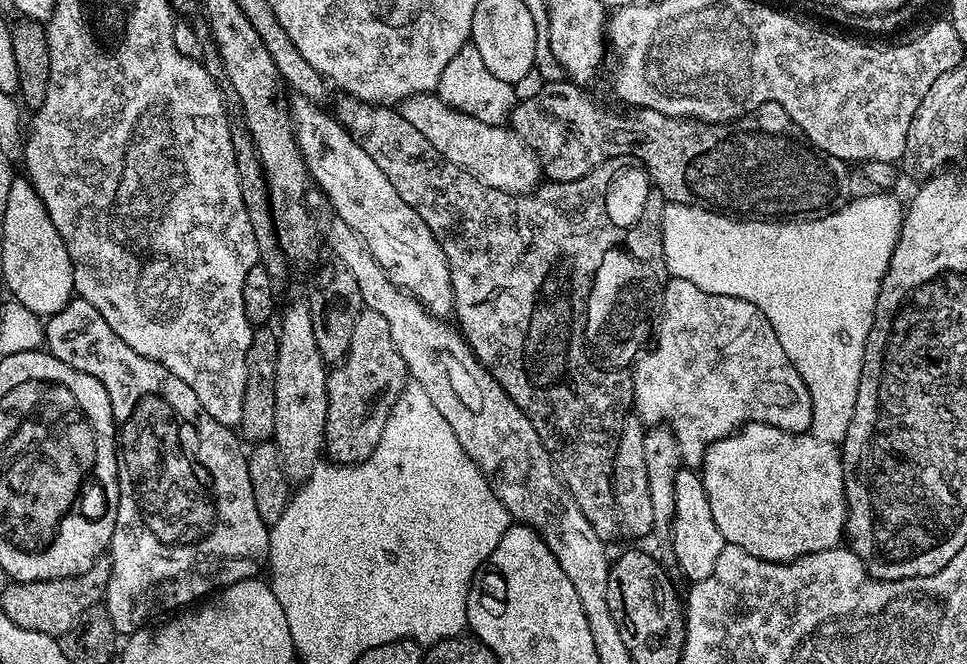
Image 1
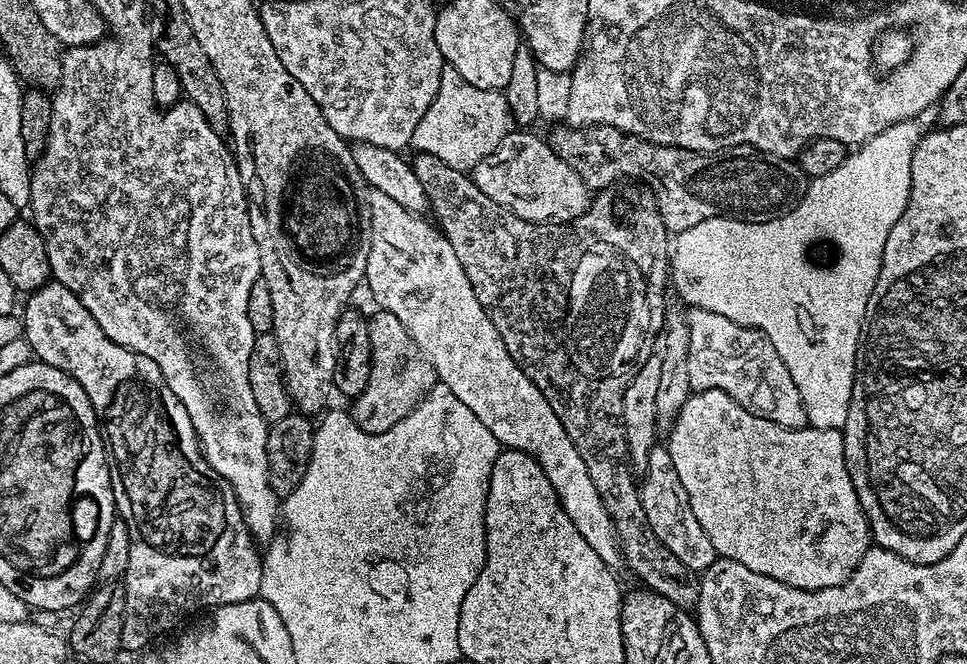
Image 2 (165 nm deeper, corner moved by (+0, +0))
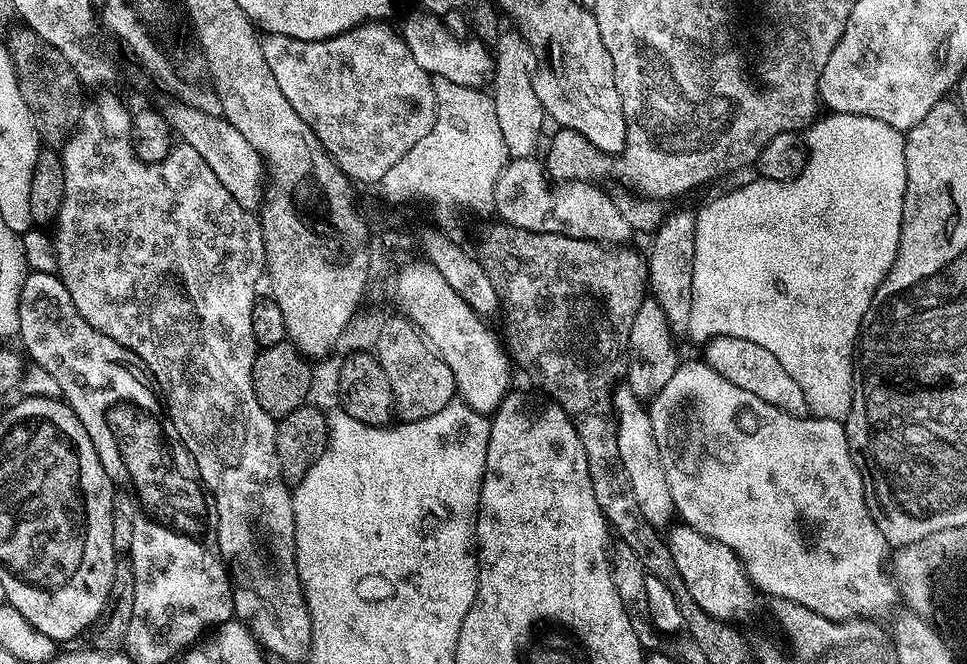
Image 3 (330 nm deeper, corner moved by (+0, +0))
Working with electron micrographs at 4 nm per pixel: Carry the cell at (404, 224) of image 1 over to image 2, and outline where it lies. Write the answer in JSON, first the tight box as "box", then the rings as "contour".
{"box":[366,189,621,566],"contour":[[[371,189],[367,193],[368,226],[372,234],[372,245],[366,262],[366,285],[372,291],[383,311],[394,314],[402,326],[414,338],[414,342],[424,352],[436,372],[439,383],[450,386],[496,441],[505,449],[525,452],[538,462],[538,466],[546,474],[550,486],[560,499],[560,505],[566,510],[570,522],[574,522],[578,534],[586,538],[586,543],[594,549],[594,554],[602,558],[610,566],[621,563],[620,543],[616,541],[616,531],[610,522],[610,514],[606,514],[606,506],[594,490],[594,481],[590,479],[590,470],[586,470],[586,462],[582,462],[582,454],[578,454],[576,443],[566,434],[558,414],[546,402],[546,398],[526,378],[526,374],[516,365],[514,358],[506,350],[498,330],[494,330],[494,322],[482,310],[474,290],[470,286],[470,278],[466,278],[466,270],[462,270],[462,262],[458,262],[458,254],[454,254],[454,246],[431,219],[423,220],[423,215],[406,210],[406,206],[398,206],[394,198],[382,194],[382,190]]]}

